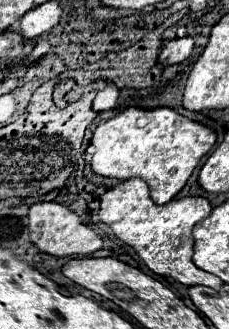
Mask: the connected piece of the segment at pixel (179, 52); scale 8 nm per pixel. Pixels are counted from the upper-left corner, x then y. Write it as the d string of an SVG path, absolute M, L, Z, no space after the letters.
M185 36L185 38L175 38L163 44L163 50L159 54L159 62L163 66L171 66L171 64L179 64L183 62L193 50L193 38Z

